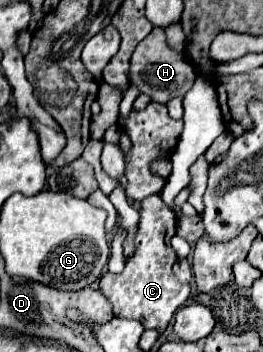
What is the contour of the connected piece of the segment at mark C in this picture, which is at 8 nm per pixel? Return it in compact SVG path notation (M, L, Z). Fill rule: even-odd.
M153 194L141 202L141 222L135 236L135 256L127 262L121 274L105 274L99 282L99 288L111 302L115 316L139 320L143 328L165 332L173 314L189 298L189 284L181 284L171 270L177 262L177 254L169 244L169 238L173 238L175 234L175 224L175 212L161 200L159 194Z

